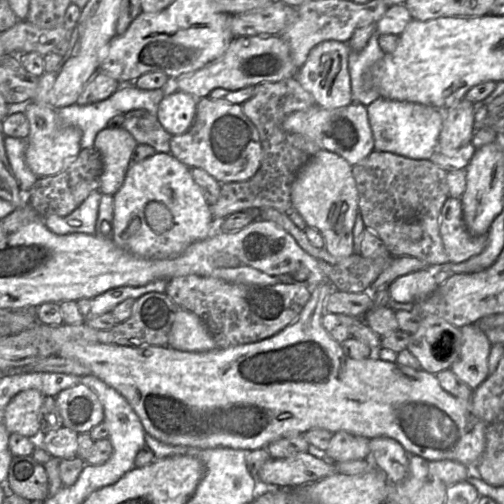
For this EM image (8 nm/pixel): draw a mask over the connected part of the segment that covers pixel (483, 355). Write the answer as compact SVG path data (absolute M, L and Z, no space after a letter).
M476 324L465 325L460 329L462 333L461 353L450 370L474 390L490 374L488 357L492 345L485 332Z

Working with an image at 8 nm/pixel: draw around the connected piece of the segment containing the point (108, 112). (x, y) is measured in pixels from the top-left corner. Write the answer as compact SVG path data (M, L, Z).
M125 84L121 85L117 91L103 101L88 105L75 103L68 107L56 109L56 112L62 123L75 126L81 130L81 149L92 148L97 134L106 128L108 122L119 114L125 114L125 119L121 127L131 133L137 144L147 144L153 147L155 152L170 153L172 135L158 121L157 110L164 96L175 91L178 90L171 87L170 84L169 91L167 86L153 90L141 90L134 84Z

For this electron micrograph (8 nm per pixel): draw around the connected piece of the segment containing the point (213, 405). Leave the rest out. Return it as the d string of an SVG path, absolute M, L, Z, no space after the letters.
M329 281L322 282L313 287L311 296L297 319L284 330L274 336L250 344L238 345L227 349L214 349L206 352L178 351L169 346L120 346L115 344L91 344L83 340L67 341L58 351L58 356L75 360L82 364L89 374L102 380L115 389L131 405L139 417L146 434L159 442L169 446L185 446L194 449L212 449L218 447L255 450L265 447L280 438L293 434L303 434L313 428L322 428L332 432L339 431L372 439L375 437L388 437L398 441L409 455L418 455L429 461L453 460L473 468L482 456L485 445L485 425L476 417L471 408L470 400L462 400L449 394L440 386L436 375L424 370L417 370L395 362L384 361L378 358L355 360L346 356L340 343L335 341L322 326L325 313L326 298L334 291Z

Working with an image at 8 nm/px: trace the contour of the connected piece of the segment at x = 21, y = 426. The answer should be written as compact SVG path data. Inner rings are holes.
M25 390L16 394L4 411L4 425L9 434L38 439L39 412L44 399L45 396L38 390Z

